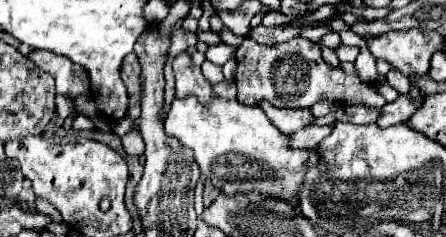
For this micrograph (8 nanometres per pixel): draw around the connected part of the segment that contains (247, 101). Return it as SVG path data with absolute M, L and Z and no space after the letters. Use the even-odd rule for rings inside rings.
M248 37L236 47L238 69L234 75L238 87L238 101L244 105L256 105L266 99L274 107L298 109L312 107L320 99L328 99L340 105L366 105L380 109L386 99L378 93L372 83L362 83L356 75L346 75L344 71L330 67L320 53L320 45L308 39L290 39L278 45L260 45Z

